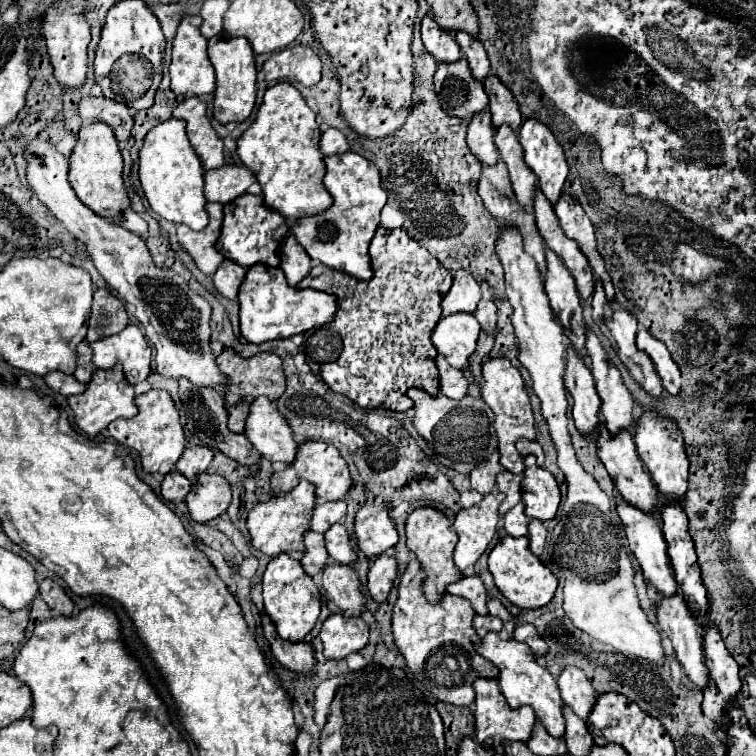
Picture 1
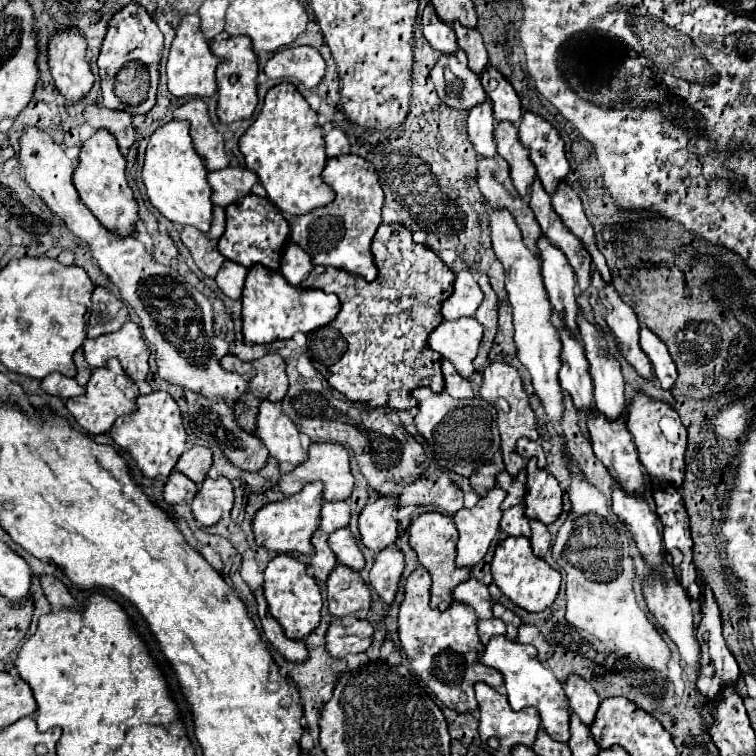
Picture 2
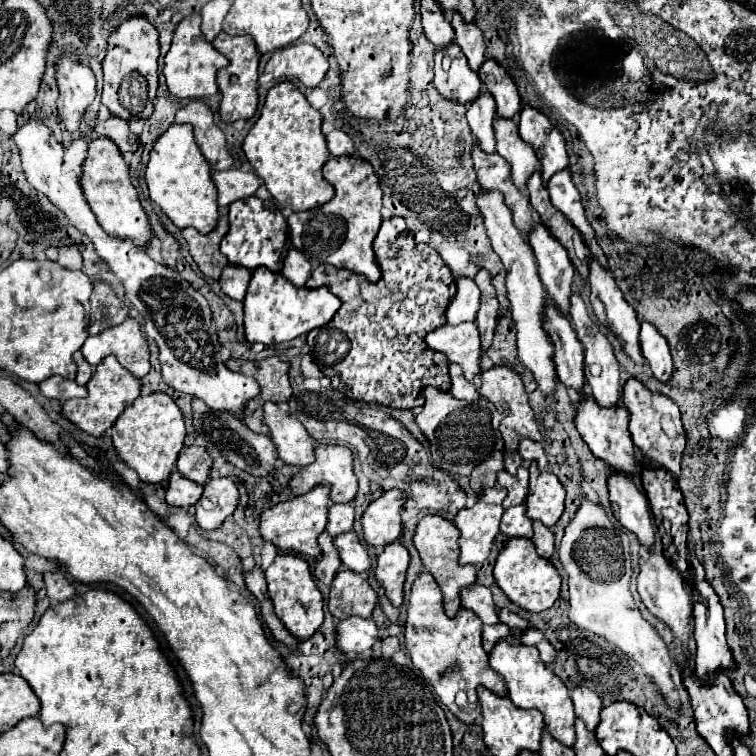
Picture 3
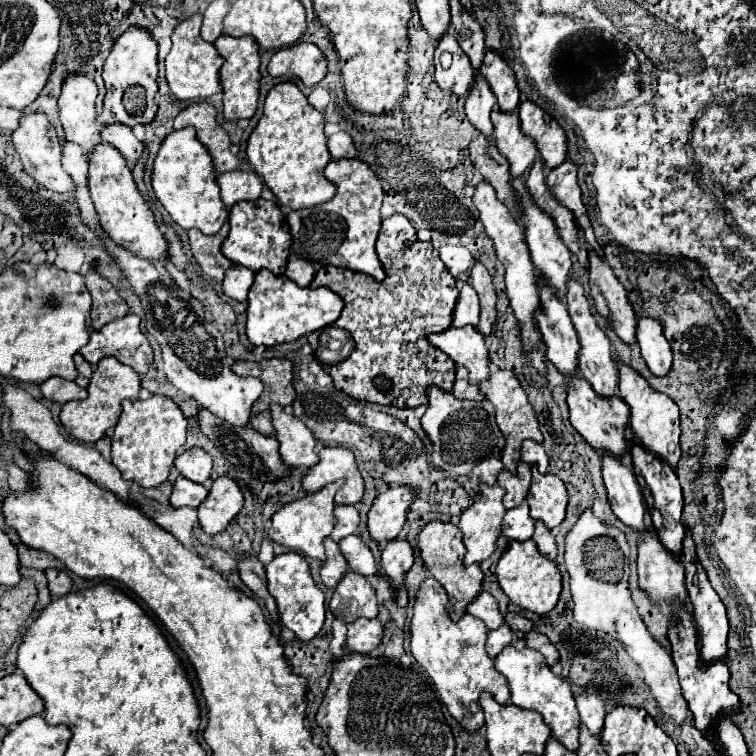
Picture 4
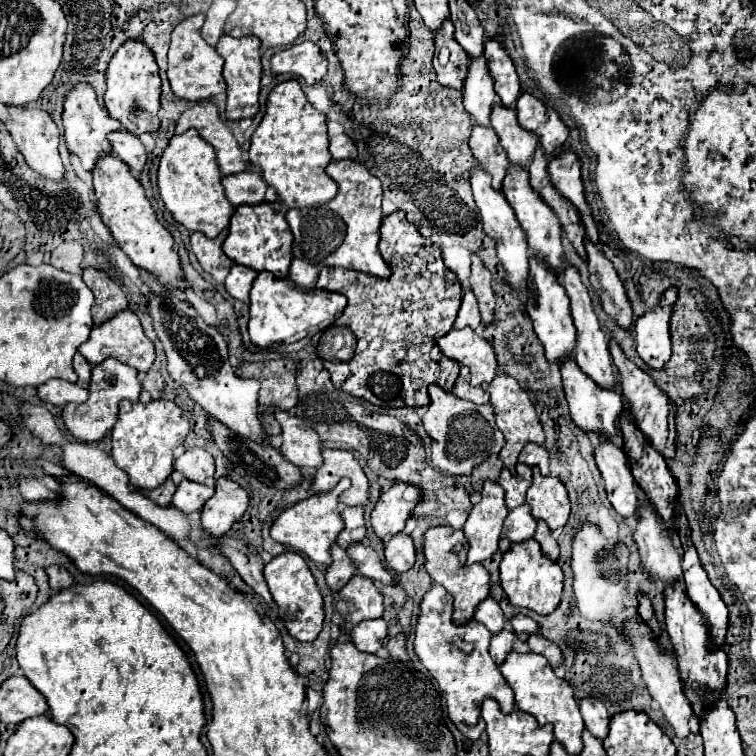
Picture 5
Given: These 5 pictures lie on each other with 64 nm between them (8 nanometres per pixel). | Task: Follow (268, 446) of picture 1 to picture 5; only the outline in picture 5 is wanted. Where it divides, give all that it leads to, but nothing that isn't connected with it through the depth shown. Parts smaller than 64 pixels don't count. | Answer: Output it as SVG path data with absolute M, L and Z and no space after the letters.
M276 410L276 420L282 426L280 452L284 458L300 468L318 468L322 464L322 442L316 430L302 418L282 410Z

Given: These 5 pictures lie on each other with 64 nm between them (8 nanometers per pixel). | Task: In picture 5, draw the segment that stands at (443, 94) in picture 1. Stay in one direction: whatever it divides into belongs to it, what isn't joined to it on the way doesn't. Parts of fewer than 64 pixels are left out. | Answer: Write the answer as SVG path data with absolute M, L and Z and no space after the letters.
M450 18L444 20L440 32L436 32L434 70L442 86L456 90L464 88L464 78L468 72L468 54L456 44L454 24Z

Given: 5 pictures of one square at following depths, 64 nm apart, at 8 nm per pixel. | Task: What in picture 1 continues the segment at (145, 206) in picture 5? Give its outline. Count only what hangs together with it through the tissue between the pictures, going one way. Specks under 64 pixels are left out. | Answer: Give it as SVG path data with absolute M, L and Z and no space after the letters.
M92 122L92 124L84 126L78 134L78 144L70 156L68 178L70 178L70 184L76 192L76 196L88 208L92 208L98 216L104 216L106 220L112 220L116 224L120 224L122 212L126 208L130 208L128 190L122 180L122 168L124 168L124 160L122 160L122 154L120 154L112 128L104 126L102 122Z

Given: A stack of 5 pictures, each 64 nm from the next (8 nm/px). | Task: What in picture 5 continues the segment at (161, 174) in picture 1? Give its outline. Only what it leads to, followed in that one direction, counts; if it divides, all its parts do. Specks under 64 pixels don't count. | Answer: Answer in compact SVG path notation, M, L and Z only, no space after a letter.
M188 130L170 140L160 160L158 186L168 212L190 232L202 232L208 238L216 238L224 228L228 228L236 208L224 196L214 148L196 130Z

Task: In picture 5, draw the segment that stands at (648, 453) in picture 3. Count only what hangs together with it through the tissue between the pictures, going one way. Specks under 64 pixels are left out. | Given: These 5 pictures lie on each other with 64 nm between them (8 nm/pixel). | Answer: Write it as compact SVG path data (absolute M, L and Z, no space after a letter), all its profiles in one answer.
M612 338L610 340L610 354L612 360L620 372L620 388L622 388L622 398L628 402L630 412L636 420L636 426L644 432L644 436L648 436L650 444L664 456L664 458L674 458L674 448L676 448L676 440L670 438L670 416L674 416L674 404L670 402L670 398L656 386L656 382L648 376L648 372L644 372L642 368L638 368L634 362L630 362L626 358L626 354L622 352L620 344Z

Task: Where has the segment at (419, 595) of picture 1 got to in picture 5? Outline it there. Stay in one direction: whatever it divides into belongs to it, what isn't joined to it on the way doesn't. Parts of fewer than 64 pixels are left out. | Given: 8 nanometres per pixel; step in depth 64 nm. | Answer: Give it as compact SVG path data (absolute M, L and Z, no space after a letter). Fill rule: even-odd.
M432 584L432 588L426 592L422 600L422 612L416 624L414 650L420 662L426 666L426 670L432 674L445 699L450 720L470 742L476 742L486 728L480 716L482 702L486 698L494 698L500 704L502 712L510 714L514 710L514 696L512 688L508 688L504 676L500 674L496 662L488 654L488 640L492 638L488 628L484 628L484 624L476 620L470 620L464 626L454 626L452 612L452 596L442 586ZM460 646L466 646L466 650L462 650Z

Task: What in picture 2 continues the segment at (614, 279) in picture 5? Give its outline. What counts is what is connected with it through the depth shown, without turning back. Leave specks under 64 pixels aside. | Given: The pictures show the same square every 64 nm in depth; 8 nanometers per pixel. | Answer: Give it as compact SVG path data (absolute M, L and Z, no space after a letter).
M596 268L592 270L590 306L592 306L592 310L594 310L594 318L596 318L596 322L598 322L598 320L606 322L608 330L610 330L612 336L618 340L622 356L624 356L624 358L636 368L636 372L638 372L640 376L650 378L650 376L652 376L652 364L650 364L650 360L648 360L648 356L642 352L642 348L638 346L638 330L640 330L640 326L638 326L636 314L634 314L634 310L632 310L632 308L630 308L630 306L618 296L618 292L614 290L612 284L604 284L604 280L602 280L600 272L596 272Z

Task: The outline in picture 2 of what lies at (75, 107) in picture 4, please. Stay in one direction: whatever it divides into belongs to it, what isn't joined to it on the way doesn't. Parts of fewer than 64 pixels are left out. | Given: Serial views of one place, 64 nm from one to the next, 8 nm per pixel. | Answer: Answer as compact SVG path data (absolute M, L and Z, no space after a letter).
M76 28L58 32L50 42L48 64L66 108L84 100L94 84L94 74L84 56L86 40Z

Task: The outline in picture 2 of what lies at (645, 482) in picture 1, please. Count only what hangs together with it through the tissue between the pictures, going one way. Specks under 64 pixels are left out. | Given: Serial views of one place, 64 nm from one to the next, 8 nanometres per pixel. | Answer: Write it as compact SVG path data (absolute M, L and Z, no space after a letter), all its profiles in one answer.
M592 410L592 412L588 412L586 428L588 428L588 438L590 438L590 444L592 444L592 450L594 450L596 458L602 460L602 464L608 468L608 472L612 474L612 478L618 480L626 492L638 492L638 494L642 494L644 492L644 484L648 480L646 480L646 474L642 470L642 464L638 460L638 452L636 452L632 434L626 428L624 416L620 416L616 420L610 420L602 412Z

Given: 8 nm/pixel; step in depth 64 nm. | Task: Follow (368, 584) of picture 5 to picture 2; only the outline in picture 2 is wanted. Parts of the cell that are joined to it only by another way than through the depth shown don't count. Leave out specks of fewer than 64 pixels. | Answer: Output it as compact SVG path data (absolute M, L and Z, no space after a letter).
M338 564L328 576L326 584L328 584L328 610L332 616L366 618L370 610L372 592L356 570Z

